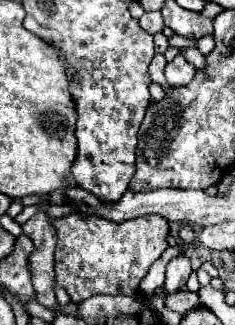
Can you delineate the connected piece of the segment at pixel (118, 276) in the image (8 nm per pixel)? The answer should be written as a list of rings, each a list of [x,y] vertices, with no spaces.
[[[68,215],[54,219],[52,225],[58,231],[54,271],[56,281],[66,289],[74,303],[92,295],[132,295],[138,291],[140,281],[162,251],[168,247],[170,225],[160,215],[148,215],[128,219],[122,223],[108,221],[102,217]]]

